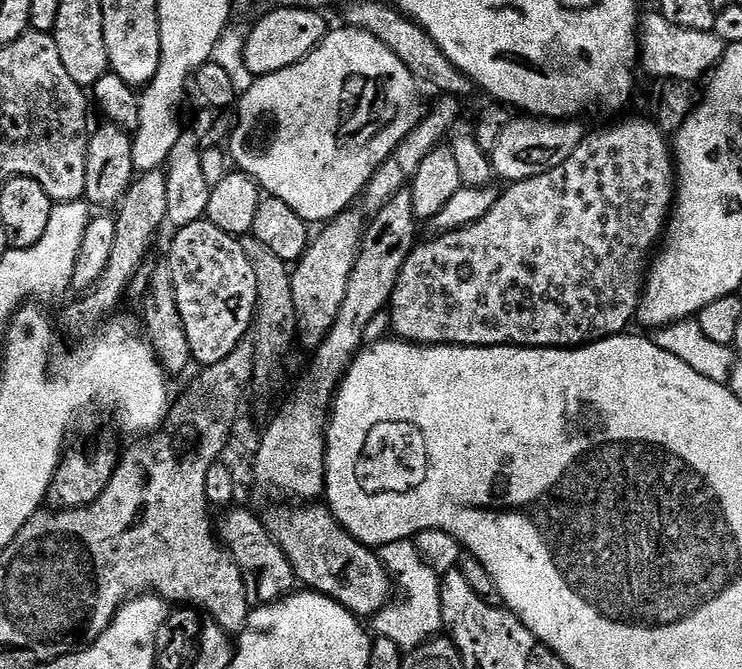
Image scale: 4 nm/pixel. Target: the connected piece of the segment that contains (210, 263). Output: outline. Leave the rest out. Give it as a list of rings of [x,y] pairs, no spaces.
[[[206,218],[198,222],[190,222],[190,226],[175,229],[176,237],[172,240],[172,245],[168,248],[168,256],[166,262],[170,266],[170,274],[174,274],[174,294],[178,297],[178,314],[182,314],[182,326],[186,326],[186,339],[190,341],[190,354],[193,361],[197,365],[207,366],[209,364],[217,364],[222,362],[222,358],[226,358],[238,346],[238,342],[242,342],[249,335],[250,329],[254,323],[256,314],[256,299],[258,298],[258,278],[254,278],[253,267],[246,260],[245,251],[242,250],[241,241],[235,236],[226,234],[226,230],[218,230],[218,226],[214,226]]]

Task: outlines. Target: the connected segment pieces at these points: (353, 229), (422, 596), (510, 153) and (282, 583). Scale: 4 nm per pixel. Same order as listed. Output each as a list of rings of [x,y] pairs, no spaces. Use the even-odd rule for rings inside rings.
[[[441,95],[436,99],[440,100],[434,101],[432,109],[429,112],[427,109],[421,115],[414,130],[410,130],[408,137],[388,155],[386,162],[378,166],[378,170],[364,187],[362,204],[364,200],[365,213],[360,206],[353,206],[347,212],[327,221],[319,229],[321,232],[311,237],[304,257],[296,261],[291,269],[299,346],[315,350],[328,337],[334,326],[334,318],[338,318],[338,310],[342,310],[342,302],[346,302],[346,286],[350,284],[350,274],[360,253],[360,243],[368,228],[369,219],[376,216],[378,210],[382,210],[382,206],[386,206],[386,202],[390,202],[394,194],[405,191],[411,185],[414,174],[418,174],[418,166],[422,166],[422,158],[426,158],[430,150],[441,147],[451,132],[452,125],[461,119],[461,101],[457,97]]]
[[[412,540],[390,542],[383,545],[378,553],[392,578],[396,593],[379,613],[371,617],[370,624],[375,635],[390,638],[390,642],[397,644],[401,650],[414,649],[439,637],[444,626],[440,597],[441,573],[435,572],[426,564]]]
[[[547,118],[509,119],[506,130],[502,130],[502,138],[498,138],[498,146],[490,153],[493,173],[504,182],[529,180],[538,174],[546,174],[546,170],[554,170],[554,166],[562,166],[574,150],[584,141],[586,128],[576,124],[575,119],[549,120]]]
[[[229,507],[225,511],[229,512],[221,520],[219,517],[218,535],[228,553],[234,558],[234,562],[238,562],[238,566],[244,571],[244,585],[249,601],[255,607],[272,604],[295,589],[296,575],[287,556],[269,533],[263,519],[260,516],[256,517],[252,512],[247,512],[244,508],[236,507]]]

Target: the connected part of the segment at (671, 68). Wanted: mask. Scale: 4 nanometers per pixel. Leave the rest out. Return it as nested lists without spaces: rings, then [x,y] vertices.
[[[659,10],[643,13],[638,24],[638,64],[656,82],[666,80],[690,80],[700,82],[711,73],[724,56],[725,41],[715,31],[686,30],[686,26],[674,26]]]

